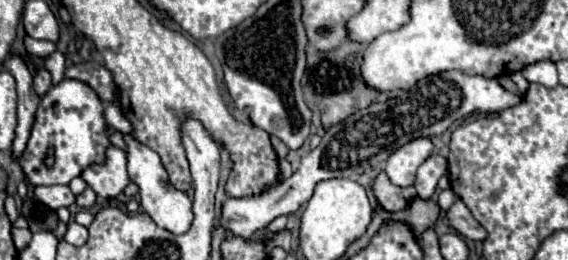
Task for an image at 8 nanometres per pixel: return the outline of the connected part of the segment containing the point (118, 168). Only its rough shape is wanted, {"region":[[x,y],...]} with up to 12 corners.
{"region":[[108,146],[106,160],[82,172],[102,198],[118,196],[130,182],[124,150]]}

